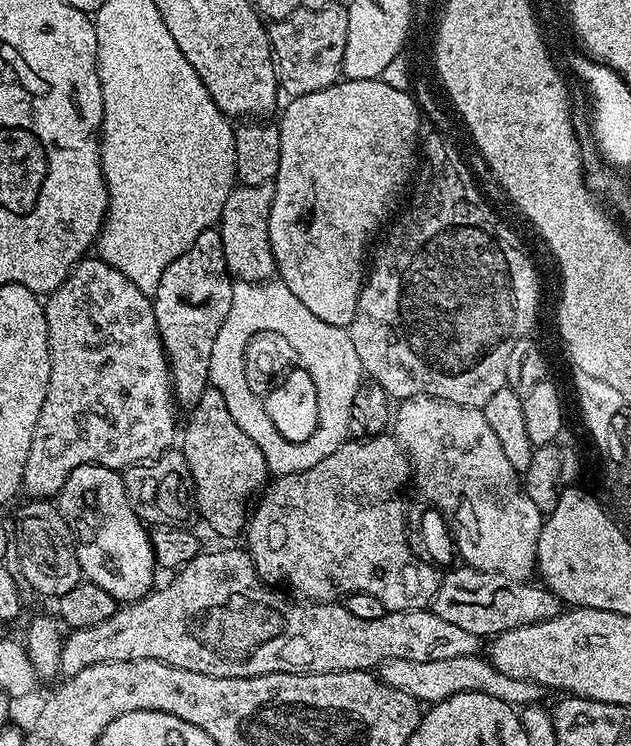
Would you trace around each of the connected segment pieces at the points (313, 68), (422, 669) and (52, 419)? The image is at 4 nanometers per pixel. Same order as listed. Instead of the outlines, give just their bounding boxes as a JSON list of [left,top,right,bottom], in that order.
[[267,2,348,98],[378,655,546,706],[23,258,178,498]]

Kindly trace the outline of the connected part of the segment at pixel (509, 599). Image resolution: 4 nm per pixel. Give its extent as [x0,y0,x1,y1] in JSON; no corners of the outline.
[430,566,562,638]

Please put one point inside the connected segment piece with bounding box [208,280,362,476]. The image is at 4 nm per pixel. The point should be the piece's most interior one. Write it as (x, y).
(328, 351)

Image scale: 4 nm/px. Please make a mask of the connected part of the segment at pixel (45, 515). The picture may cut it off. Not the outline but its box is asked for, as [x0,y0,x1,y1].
[14,500,82,600]

